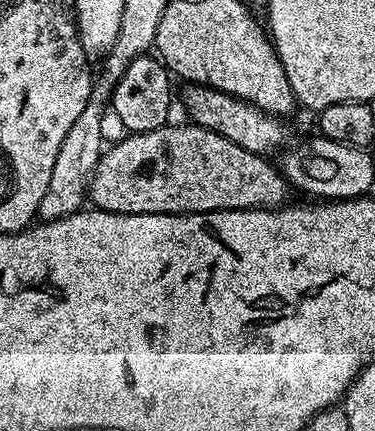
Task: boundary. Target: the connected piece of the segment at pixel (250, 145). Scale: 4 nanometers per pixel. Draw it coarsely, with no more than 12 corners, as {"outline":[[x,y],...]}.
{"outline":[[205,84],[184,88],[190,123],[267,156],[286,123]]}

